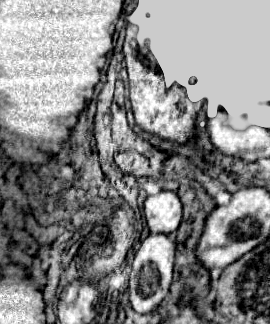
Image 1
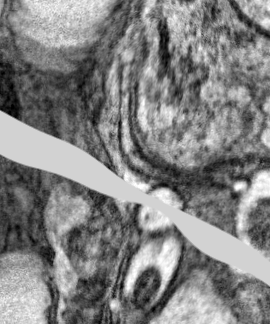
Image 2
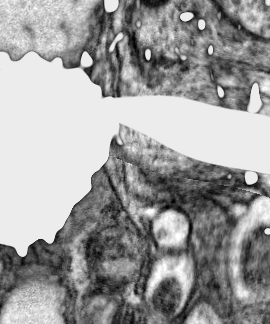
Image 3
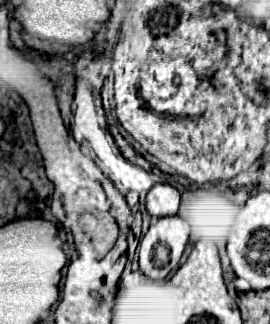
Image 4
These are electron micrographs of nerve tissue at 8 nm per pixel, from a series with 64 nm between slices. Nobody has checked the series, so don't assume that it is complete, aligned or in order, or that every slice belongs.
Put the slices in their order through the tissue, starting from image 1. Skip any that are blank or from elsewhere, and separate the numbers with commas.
1, 3, 2, 4

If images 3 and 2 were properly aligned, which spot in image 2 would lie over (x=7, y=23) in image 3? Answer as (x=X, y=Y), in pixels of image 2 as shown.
(x=30, y=20)

